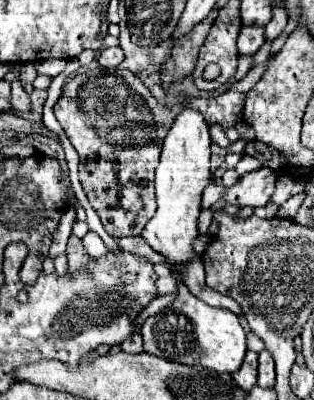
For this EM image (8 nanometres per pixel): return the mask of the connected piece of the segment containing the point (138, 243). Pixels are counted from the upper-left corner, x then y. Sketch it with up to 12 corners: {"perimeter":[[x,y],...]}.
{"perimeter":[[139,235],[115,239],[123,251],[147,257],[151,263],[167,263]]}

